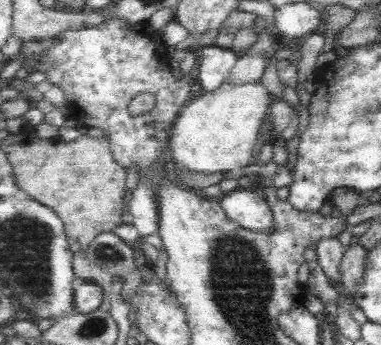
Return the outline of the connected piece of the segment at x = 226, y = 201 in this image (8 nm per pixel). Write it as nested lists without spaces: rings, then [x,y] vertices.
[[[236,188],[218,201],[226,217],[241,228],[254,233],[270,234],[274,231],[274,213],[263,194]]]

